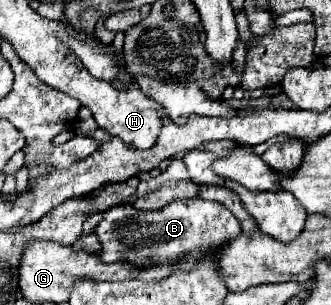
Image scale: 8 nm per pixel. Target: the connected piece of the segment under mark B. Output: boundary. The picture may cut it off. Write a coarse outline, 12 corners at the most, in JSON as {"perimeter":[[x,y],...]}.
{"perimeter":[[218,202],[104,214],[102,260],[148,266],[242,232]]}

